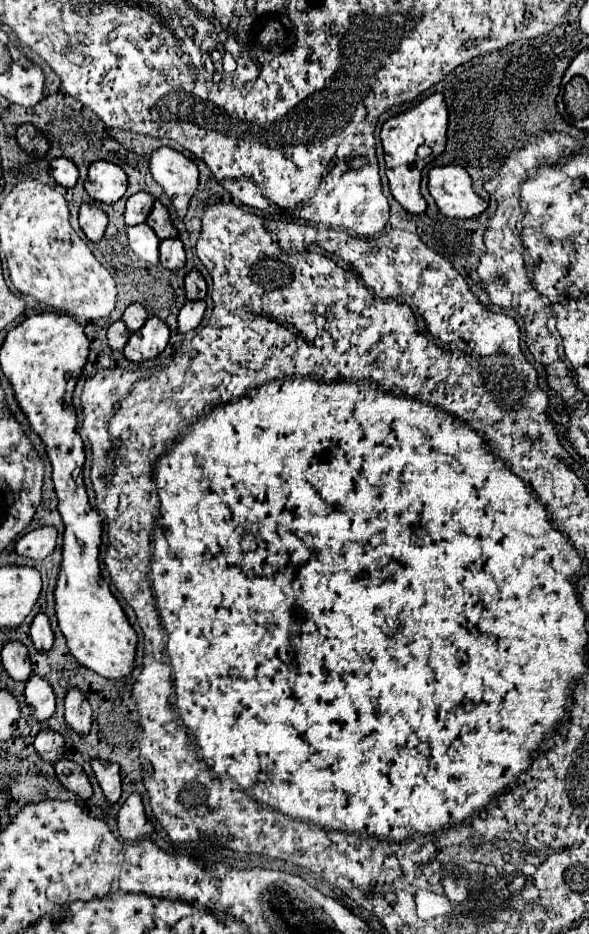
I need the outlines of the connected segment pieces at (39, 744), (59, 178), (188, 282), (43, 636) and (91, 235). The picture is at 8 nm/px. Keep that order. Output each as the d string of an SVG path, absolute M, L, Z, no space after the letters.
M41 730L35 738L35 750L37 750L41 760L55 764L65 756L63 736L59 732L53 732L53 730Z
M55 158L51 162L51 168L49 168L49 174L55 178L57 184L61 184L63 188L73 188L77 184L77 178L79 178L79 172L77 172L77 166L67 160L67 158Z
M191 270L185 276L185 294L187 294L187 300L203 300L205 298L207 284L205 284L205 278L197 270Z
M37 614L31 624L31 640L37 650L47 652L53 646L53 630L49 626L49 618L45 614Z
M83 204L79 210L79 226L91 242L99 242L107 228L107 214L95 204Z

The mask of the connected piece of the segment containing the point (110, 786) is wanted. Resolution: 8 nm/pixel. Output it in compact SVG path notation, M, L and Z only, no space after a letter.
M93 760L91 762L93 772L99 780L99 786L105 794L105 798L115 804L121 798L121 778L119 778L119 764L105 762L105 760Z

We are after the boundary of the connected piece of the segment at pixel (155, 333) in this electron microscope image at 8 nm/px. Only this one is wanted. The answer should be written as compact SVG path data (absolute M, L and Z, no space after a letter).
M149 318L145 326L131 334L123 354L131 362L145 362L157 358L169 342L169 328L159 318Z

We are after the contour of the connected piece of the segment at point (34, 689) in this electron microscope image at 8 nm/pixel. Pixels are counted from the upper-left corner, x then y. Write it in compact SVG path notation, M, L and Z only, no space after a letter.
M31 676L25 686L25 698L27 698L27 706L33 710L35 720L45 722L55 714L55 694L49 682Z

